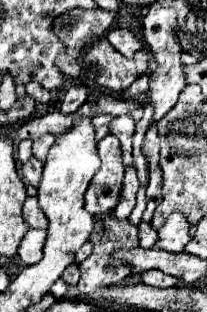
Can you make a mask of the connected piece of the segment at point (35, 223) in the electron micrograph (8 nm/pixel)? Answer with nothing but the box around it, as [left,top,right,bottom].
[24,196,48,228]

